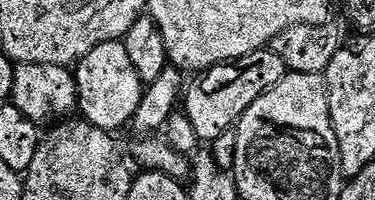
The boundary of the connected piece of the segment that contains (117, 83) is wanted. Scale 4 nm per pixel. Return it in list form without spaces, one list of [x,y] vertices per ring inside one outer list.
[[[122,40],[101,43],[82,57],[73,69],[75,93],[79,96],[82,120],[99,129],[116,131],[130,126],[131,117],[137,111],[145,90],[144,78],[133,67]]]

